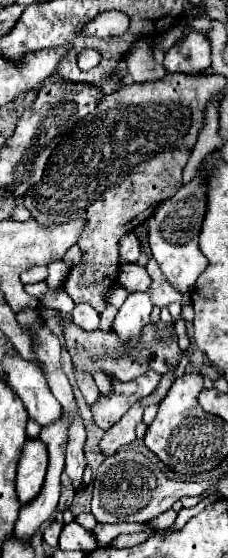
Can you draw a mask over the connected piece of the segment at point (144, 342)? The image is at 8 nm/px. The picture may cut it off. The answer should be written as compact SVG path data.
M62 314L56 316L64 328L64 346L72 358L72 364L76 370L86 372L90 376L94 376L96 372L102 372L106 376L112 376L120 382L128 382L138 378L140 374L144 374L146 370L154 370L158 374L168 372L170 368L178 366L180 358L182 358L182 350L178 348L178 338L174 332L174 324L148 324L144 326L142 334L136 336L136 340L128 340L126 344L116 336L114 330L92 330L86 332L82 328L78 328L72 320L66 320Z

